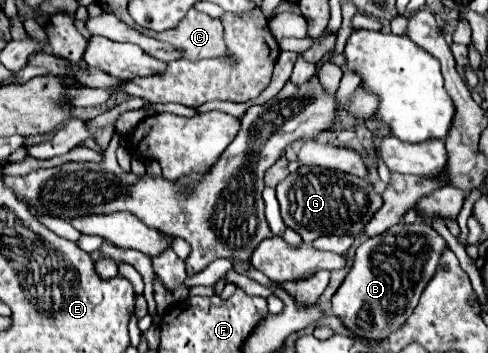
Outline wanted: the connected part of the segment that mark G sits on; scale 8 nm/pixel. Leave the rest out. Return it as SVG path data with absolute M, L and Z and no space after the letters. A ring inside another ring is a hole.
M300 166L296 172L288 174L276 186L276 198L284 224L298 232L304 242L314 242L316 238L328 234L356 236L370 222L374 212L382 208L382 196L368 180L314 166Z

